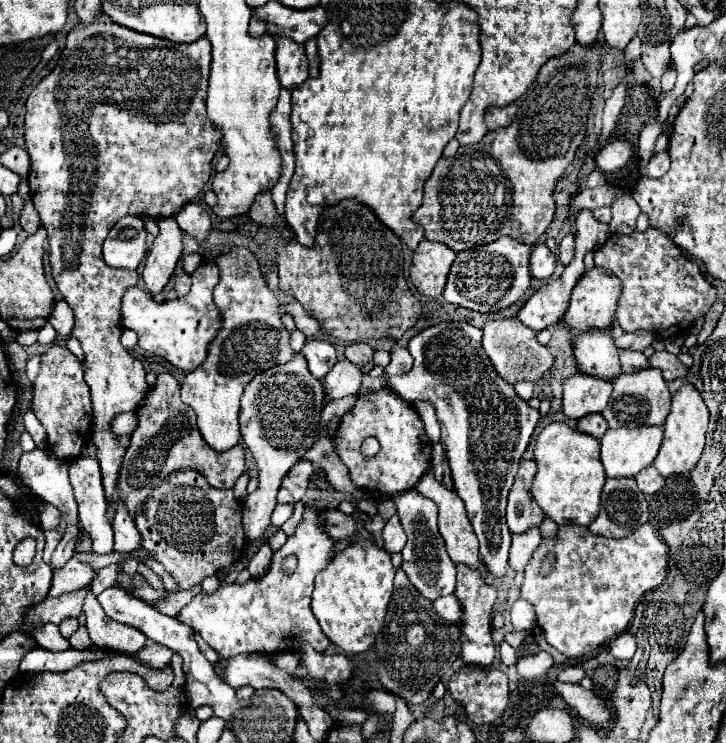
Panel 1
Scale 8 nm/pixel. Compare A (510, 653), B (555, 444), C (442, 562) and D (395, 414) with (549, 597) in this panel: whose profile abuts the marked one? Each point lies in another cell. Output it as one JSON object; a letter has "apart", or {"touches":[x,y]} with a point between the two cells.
{"A":"apart","B":{"touches":[574,524]},"C":"apart","D":"apart"}

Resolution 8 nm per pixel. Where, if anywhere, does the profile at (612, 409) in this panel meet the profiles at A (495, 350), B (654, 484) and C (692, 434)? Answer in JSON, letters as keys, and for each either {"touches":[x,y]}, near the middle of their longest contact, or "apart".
{"A":"apart","B":"apart","C":{"touches":[669,410]}}

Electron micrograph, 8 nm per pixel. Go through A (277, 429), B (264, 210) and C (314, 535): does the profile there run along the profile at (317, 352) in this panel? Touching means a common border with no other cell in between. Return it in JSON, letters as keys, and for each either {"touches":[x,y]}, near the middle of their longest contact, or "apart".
{"A":{"touches":[309,368]},"B":"apart","C":"apart"}

